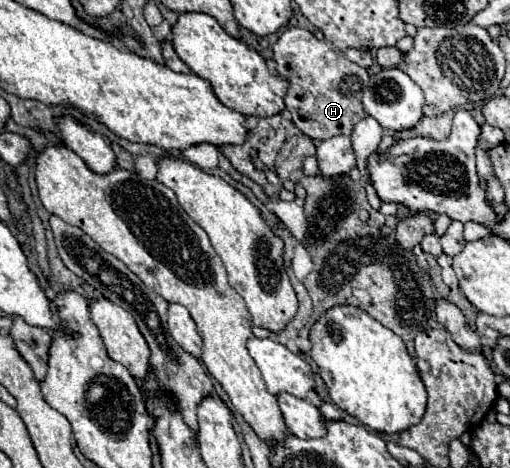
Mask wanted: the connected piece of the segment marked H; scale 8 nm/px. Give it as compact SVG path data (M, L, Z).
M288 28L274 44L274 60L278 74L290 80L290 90L284 98L286 110L306 136L316 140L328 140L338 134L350 136L354 124L366 116L362 110L362 94L370 80L364 68L374 64L370 52L350 48L344 56L344 52L330 42L318 40L312 32L304 28Z

